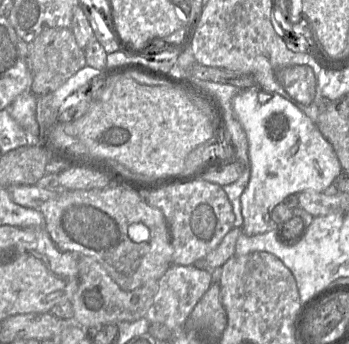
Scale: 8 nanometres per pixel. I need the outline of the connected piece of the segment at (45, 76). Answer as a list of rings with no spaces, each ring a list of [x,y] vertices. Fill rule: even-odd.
[[[44,28],[28,43],[27,64],[32,74],[31,92],[36,95],[53,93],[76,72],[86,66],[84,49],[76,43],[70,28]]]

